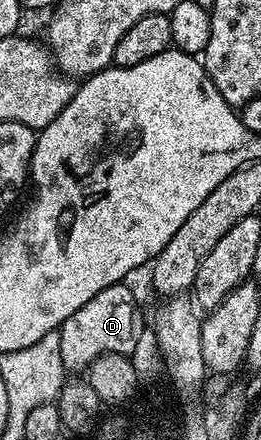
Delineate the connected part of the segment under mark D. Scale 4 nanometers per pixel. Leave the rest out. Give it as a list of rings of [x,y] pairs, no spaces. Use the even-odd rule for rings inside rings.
[[[128,284],[112,285],[95,299],[87,299],[71,319],[62,323],[59,330],[59,351],[63,355],[63,363],[70,374],[77,375],[88,370],[89,364],[104,353],[123,353],[133,355],[137,344],[141,341],[141,332],[145,329],[145,321],[141,318],[141,309],[137,306],[137,297],[128,289]]]

